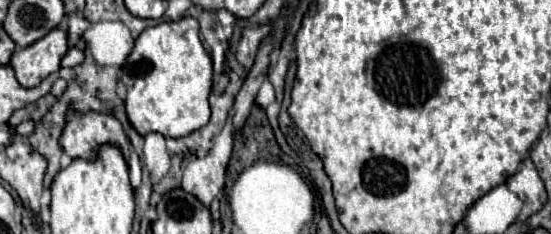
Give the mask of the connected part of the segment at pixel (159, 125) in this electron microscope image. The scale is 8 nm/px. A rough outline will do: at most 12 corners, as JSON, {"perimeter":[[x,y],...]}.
{"perimeter":[[184,16],[138,36],[122,82],[138,134],[208,124],[212,58]]}

